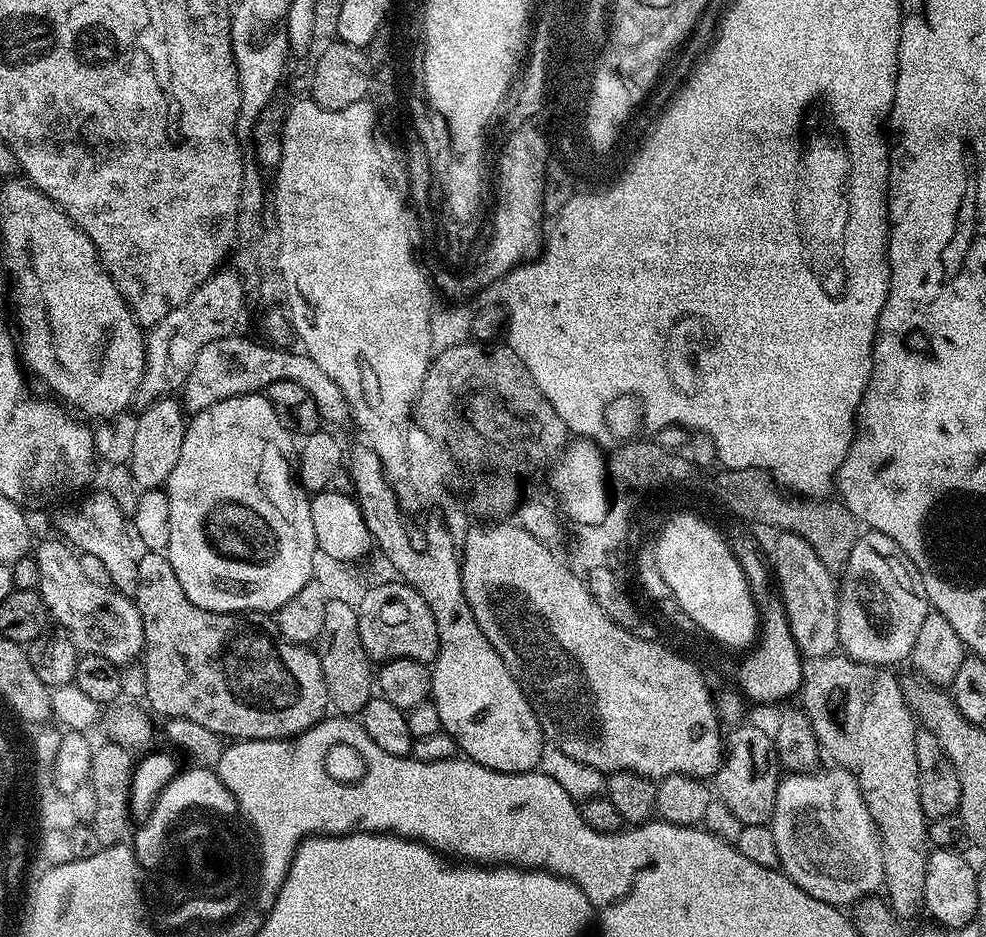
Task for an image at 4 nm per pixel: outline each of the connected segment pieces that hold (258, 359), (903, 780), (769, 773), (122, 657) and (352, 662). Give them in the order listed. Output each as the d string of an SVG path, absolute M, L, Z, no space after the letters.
M240 334L223 336L210 342L198 354L190 376L181 389L180 398L185 411L195 414L208 409L215 402L225 401L226 398L257 395L276 381L290 381L302 386L314 398L323 423L340 426L351 421L351 408L342 390L319 369L318 364L307 353L298 350L290 352L292 350L288 348L259 343L246 340Z
M843 654L826 656L807 669L802 685L802 711L814 730L823 755L827 759L829 756L833 765L845 768L858 782L866 810L870 812L870 818L876 824L876 833L880 836L883 891L888 892L886 902L893 915L903 920L914 917L923 909L930 822L922 814L922 802L918 802L918 754L914 754L918 724L904 698L901 681L896 681L892 672L895 671L878 664L863 664Z
M750 722L733 727L728 733L724 759L721 760L720 768L714 777L715 799L724 804L726 810L731 810L741 825L767 825L772 818L774 798L778 794L778 786L782 779L782 769L773 737L769 733L767 736L762 729L755 728Z
M63 539L44 540L35 545L38 562L38 589L48 608L48 615L70 634L76 651L86 656L106 658L118 666L125 666L144 651L142 618L133 597L123 596L109 585L90 582L82 574L80 556Z
M336 600L326 602L322 634L318 634L314 651L322 666L322 678L326 682L329 705L339 715L355 717L374 695L374 664L368 659L362 646L362 634L358 634L358 614L353 605Z

